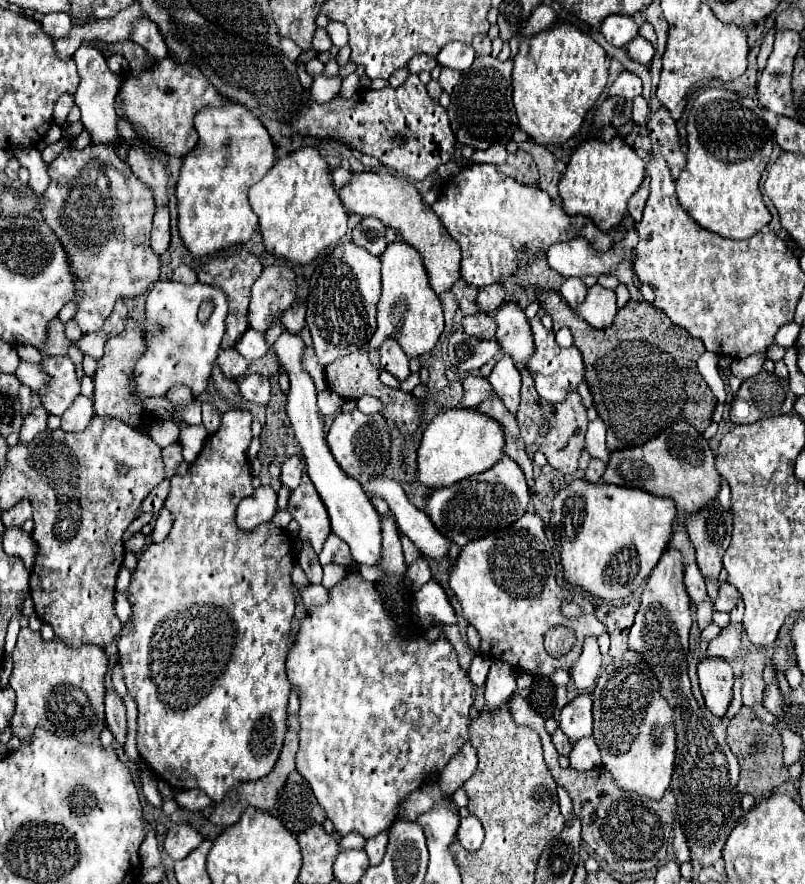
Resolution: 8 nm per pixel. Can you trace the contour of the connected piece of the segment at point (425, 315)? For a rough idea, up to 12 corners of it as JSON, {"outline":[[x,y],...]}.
{"outline":[[406,241],[382,253],[378,329],[408,357],[444,331],[422,255]]}

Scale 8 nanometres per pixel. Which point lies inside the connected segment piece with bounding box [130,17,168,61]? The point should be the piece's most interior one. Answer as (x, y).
(144, 32)

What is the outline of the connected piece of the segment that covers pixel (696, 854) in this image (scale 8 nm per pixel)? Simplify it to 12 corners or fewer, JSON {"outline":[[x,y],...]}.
{"outline":[[666,549],[628,649],[674,709],[672,791],[692,857],[710,867],[744,815],[726,725],[686,673],[690,597]]}

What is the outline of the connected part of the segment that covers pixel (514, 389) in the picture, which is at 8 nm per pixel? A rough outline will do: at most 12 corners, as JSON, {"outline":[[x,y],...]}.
{"outline":[[498,359],[488,381],[508,411],[520,403],[520,371]]}

